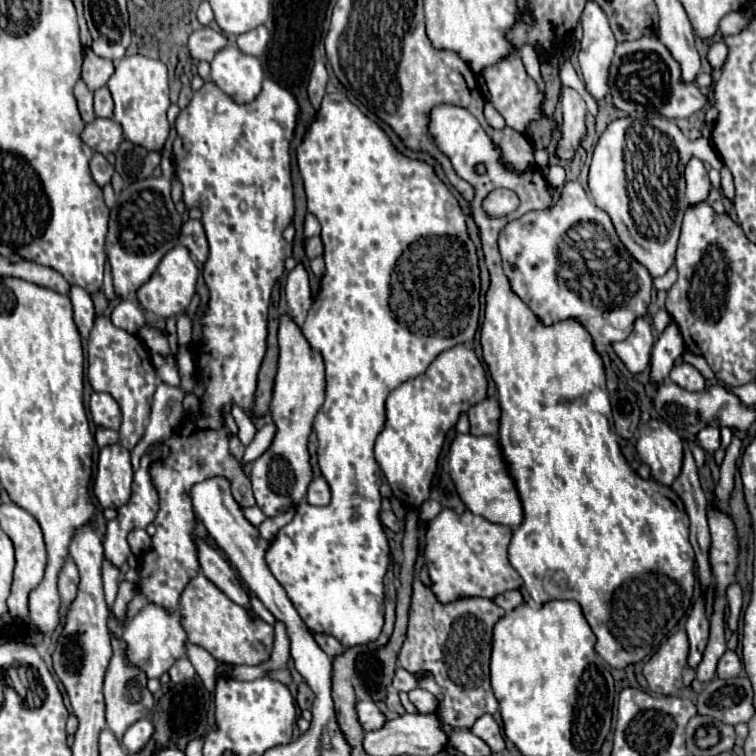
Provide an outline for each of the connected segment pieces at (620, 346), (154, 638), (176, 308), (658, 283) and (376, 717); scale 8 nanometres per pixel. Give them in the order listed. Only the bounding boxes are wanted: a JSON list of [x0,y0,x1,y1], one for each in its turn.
[[613,317,653,373],[121,605,187,679],[137,245,199,319],[653,267,677,291],[355,699,385,731]]

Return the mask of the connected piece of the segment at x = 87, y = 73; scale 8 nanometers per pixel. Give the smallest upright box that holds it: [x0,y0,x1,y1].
[83,47,115,91]

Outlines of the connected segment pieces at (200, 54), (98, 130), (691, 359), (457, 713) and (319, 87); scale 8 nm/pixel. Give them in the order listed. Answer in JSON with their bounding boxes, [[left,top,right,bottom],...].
[[189,27,227,61],[81,119,123,155],[683,353,715,381],[399,537,505,729],[307,61,327,111]]

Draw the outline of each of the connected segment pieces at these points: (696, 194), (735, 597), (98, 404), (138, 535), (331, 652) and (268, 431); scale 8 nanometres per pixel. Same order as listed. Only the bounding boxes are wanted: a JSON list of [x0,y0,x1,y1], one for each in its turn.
[[685,157,711,205],[726,583,743,633],[89,393,121,431],[127,529,151,555],[315,635,345,657],[243,423,275,463]]

